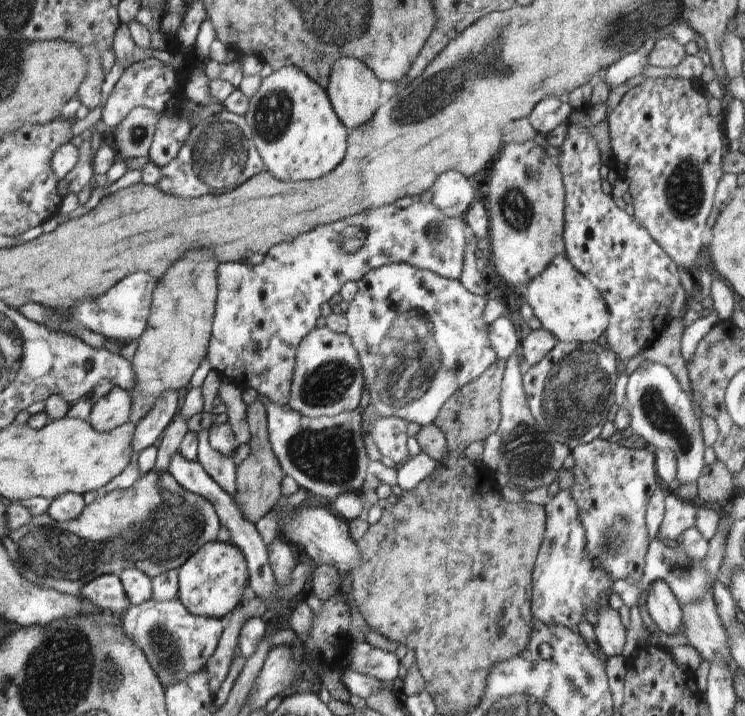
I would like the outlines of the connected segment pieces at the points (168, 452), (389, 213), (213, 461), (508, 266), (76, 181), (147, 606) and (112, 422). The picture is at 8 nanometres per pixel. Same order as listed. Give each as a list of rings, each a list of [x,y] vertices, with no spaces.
[[[174,415],[171,418],[170,424],[164,429],[163,435],[158,440],[157,459],[152,471],[164,472],[167,471],[171,456],[178,453],[180,443],[187,433],[187,418],[184,415]]]
[[[431,202],[412,203],[407,208],[397,208],[395,205],[386,205],[378,208],[368,209],[361,213],[356,213],[333,223],[326,223],[313,228],[310,232],[297,236],[293,241],[272,245],[270,250],[264,255],[264,260],[258,265],[225,262],[220,263],[217,268],[217,299],[215,302],[215,313],[211,328],[207,358],[210,360],[211,368],[214,369],[222,378],[232,382],[240,382],[241,388],[254,388],[258,394],[268,397],[273,403],[284,406],[289,402],[289,392],[295,369],[295,356],[298,345],[302,339],[316,327],[316,320],[320,317],[320,304],[328,302],[334,294],[339,292],[342,285],[350,280],[358,282],[367,272],[373,271],[378,267],[394,264],[406,263],[417,269],[426,269],[443,276],[447,279],[458,279],[463,269],[463,256],[466,246],[467,234],[470,233],[465,224],[464,216],[449,217]]]
[[[208,429],[200,431],[197,439],[196,461],[222,490],[235,500],[237,465],[230,457],[224,456],[210,446]]]
[[[534,141],[502,146],[500,157],[492,163],[493,171],[486,187],[489,214],[490,263],[500,278],[524,289],[558,254],[564,254],[565,186],[556,158],[546,154]]]
[[[83,140],[79,149],[79,159],[76,166],[58,182],[58,194],[78,194],[85,184],[93,184],[92,146],[91,140]]]
[[[178,597],[160,602],[150,598],[139,605],[131,604],[120,620],[126,634],[142,649],[164,688],[184,682],[204,668],[214,654],[224,628],[221,619],[188,612]]]
[[[112,387],[106,396],[95,401],[91,408],[89,423],[98,432],[110,432],[129,422],[132,416],[132,396],[122,387]]]

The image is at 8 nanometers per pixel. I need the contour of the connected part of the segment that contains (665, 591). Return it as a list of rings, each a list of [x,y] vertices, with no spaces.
[[[655,580],[648,590],[645,590],[646,604],[652,620],[664,634],[677,634],[682,629],[682,611],[671,588],[661,580]]]

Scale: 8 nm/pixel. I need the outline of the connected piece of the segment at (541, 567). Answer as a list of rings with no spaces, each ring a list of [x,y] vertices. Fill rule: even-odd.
[[[570,490],[558,491],[546,504],[546,522],[540,548],[534,561],[531,576],[531,613],[534,619],[545,625],[562,625],[574,632],[584,620],[586,610],[599,609],[598,601],[610,594],[610,585],[614,582],[601,568],[595,567],[586,552],[586,533],[579,519],[579,512]]]

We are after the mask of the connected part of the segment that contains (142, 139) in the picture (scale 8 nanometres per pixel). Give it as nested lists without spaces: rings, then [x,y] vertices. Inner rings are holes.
[[[148,107],[131,108],[129,115],[114,130],[106,132],[124,160],[149,156],[159,115]]]

